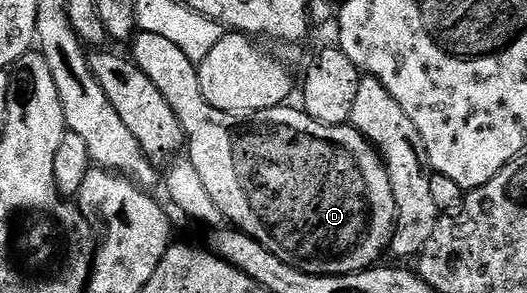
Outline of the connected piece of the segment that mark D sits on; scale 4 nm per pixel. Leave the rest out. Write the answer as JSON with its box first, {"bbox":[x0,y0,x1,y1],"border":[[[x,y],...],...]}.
{"bbox":[131,30,397,275],"border":[[[138,30],[133,35],[131,45],[133,45],[132,62],[137,64],[137,68],[150,78],[151,84],[155,85],[159,93],[166,98],[167,103],[174,110],[175,117],[178,118],[179,125],[182,126],[184,142],[187,144],[187,152],[189,151],[187,162],[195,165],[195,173],[199,173],[203,186],[207,188],[207,193],[211,193],[211,201],[215,201],[215,205],[226,220],[230,219],[233,222],[230,224],[234,228],[244,231],[246,235],[251,236],[255,241],[259,241],[259,245],[263,245],[271,253],[275,253],[275,257],[279,257],[279,261],[287,261],[287,265],[291,265],[295,269],[303,269],[303,273],[346,275],[356,271],[365,271],[380,260],[377,258],[384,251],[387,251],[393,238],[393,224],[396,222],[397,206],[395,205],[389,174],[385,169],[384,159],[378,155],[376,147],[372,143],[368,143],[352,125],[343,127],[323,125],[310,117],[304,109],[297,108],[296,111],[295,108],[289,107],[290,105],[248,113],[220,111],[210,105],[207,97],[203,97],[203,93],[199,89],[199,77],[197,76],[198,64],[191,62],[187,57],[187,53],[183,53],[183,49],[179,49],[179,45],[174,45],[173,42],[158,37],[156,33],[147,33],[142,30]]]}

